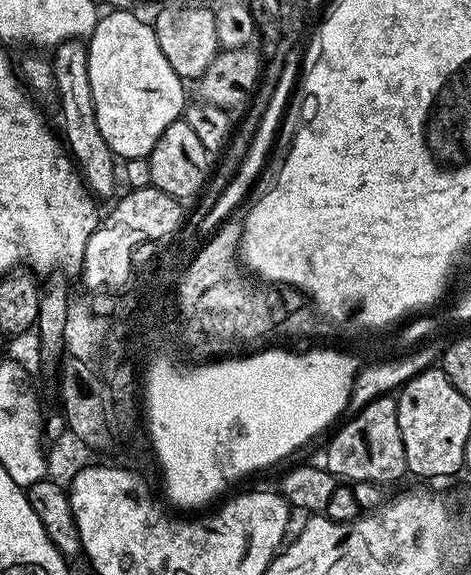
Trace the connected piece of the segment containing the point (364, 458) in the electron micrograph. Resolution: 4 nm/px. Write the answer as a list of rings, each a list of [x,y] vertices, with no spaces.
[[[391,394],[380,395],[366,404],[362,410],[355,412],[351,418],[349,423],[341,422],[335,428],[335,431],[337,430],[336,436],[328,443],[327,471],[334,475],[337,480],[349,479],[349,484],[352,485],[357,483],[389,485],[388,483],[398,482],[403,475],[406,475],[408,466],[406,465],[406,449],[402,445],[402,433],[398,429],[396,399]]]

